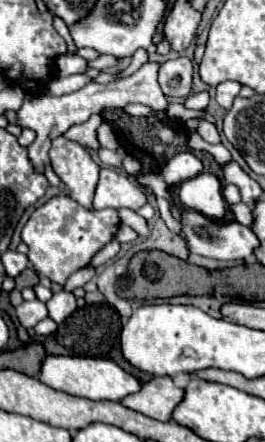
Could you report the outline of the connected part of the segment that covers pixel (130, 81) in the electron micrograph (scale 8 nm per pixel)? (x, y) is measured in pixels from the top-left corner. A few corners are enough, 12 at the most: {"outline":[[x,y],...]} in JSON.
{"outline":[[158,62],[110,84],[28,94],[18,126],[36,132],[28,156],[50,162],[56,136],[104,108],[166,110]]}

